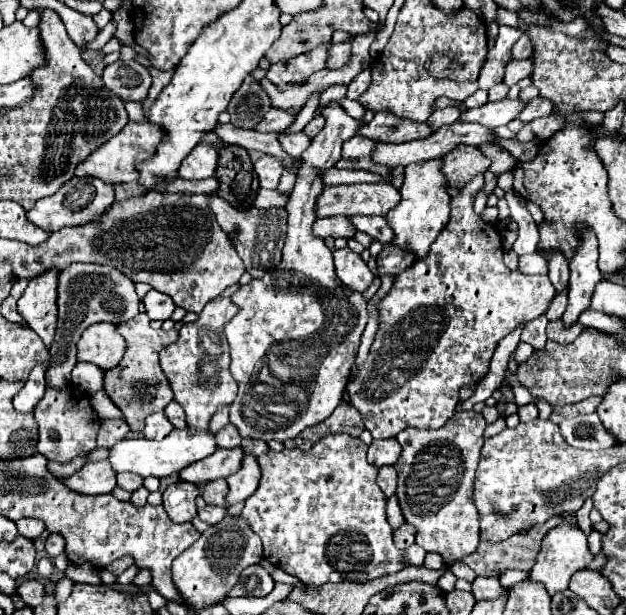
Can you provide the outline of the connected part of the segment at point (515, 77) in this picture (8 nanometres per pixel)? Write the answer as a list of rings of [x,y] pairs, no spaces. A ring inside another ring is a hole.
[[[510,60],[506,64],[506,74],[504,74],[504,84],[514,86],[518,80],[530,76],[532,72],[532,62],[530,60]]]

